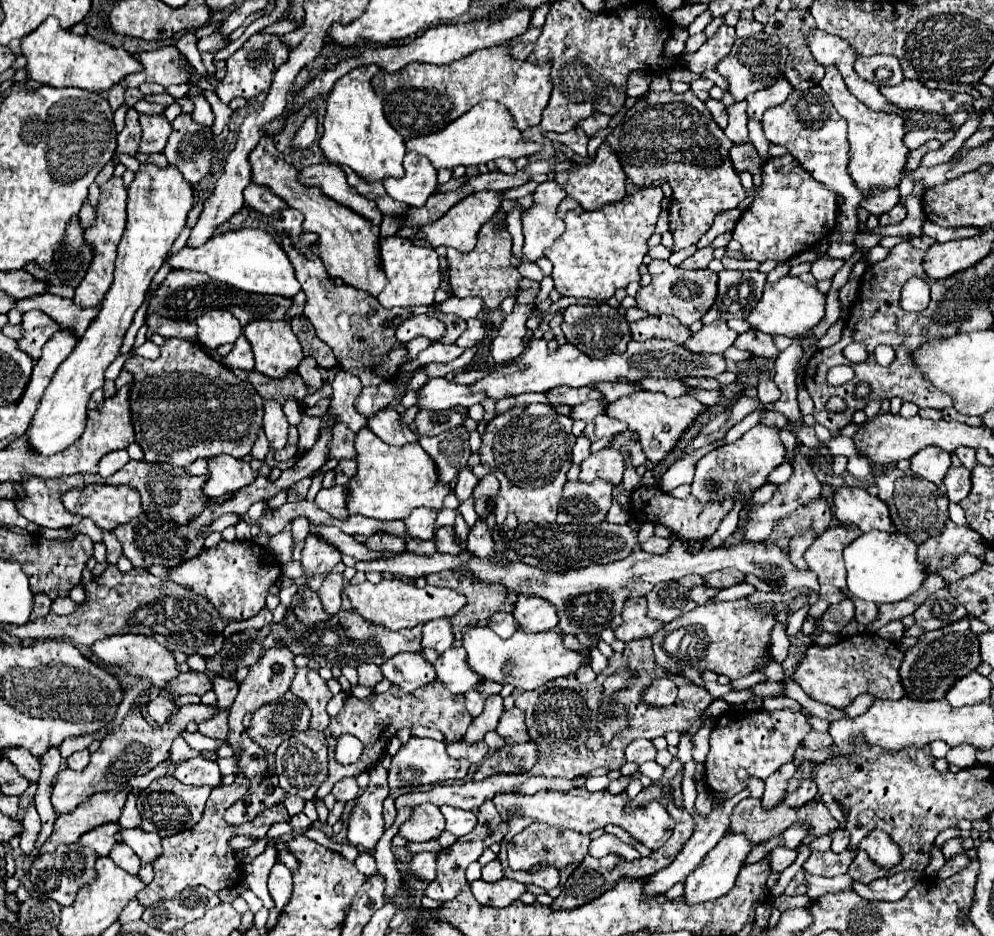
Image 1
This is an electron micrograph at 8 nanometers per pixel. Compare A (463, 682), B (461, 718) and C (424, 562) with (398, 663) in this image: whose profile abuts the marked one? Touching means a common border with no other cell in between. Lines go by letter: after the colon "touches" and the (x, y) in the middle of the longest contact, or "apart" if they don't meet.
A: touches (434, 671)
B: touches (414, 689)
C: apart

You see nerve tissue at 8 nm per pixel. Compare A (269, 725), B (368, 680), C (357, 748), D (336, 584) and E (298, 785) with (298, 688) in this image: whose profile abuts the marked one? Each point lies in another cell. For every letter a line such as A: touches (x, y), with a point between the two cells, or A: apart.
A: touches (305, 705)
B: apart
C: apart
D: apart
E: touches (315, 729)

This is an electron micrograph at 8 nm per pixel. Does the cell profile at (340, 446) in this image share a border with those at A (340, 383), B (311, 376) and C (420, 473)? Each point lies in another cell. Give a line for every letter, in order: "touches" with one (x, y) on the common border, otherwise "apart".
A: touches (346, 424)
B: apart
C: touches (353, 446)

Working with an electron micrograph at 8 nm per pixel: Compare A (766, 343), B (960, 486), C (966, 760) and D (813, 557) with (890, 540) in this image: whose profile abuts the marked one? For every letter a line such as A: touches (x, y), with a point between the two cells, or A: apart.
A: apart
B: apart
C: apart
D: touches (843, 558)

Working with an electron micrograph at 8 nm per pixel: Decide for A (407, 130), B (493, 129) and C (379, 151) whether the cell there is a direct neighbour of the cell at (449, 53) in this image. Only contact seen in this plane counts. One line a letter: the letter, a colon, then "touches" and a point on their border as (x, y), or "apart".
A: touches (439, 64)
B: apart
C: touches (352, 69)

